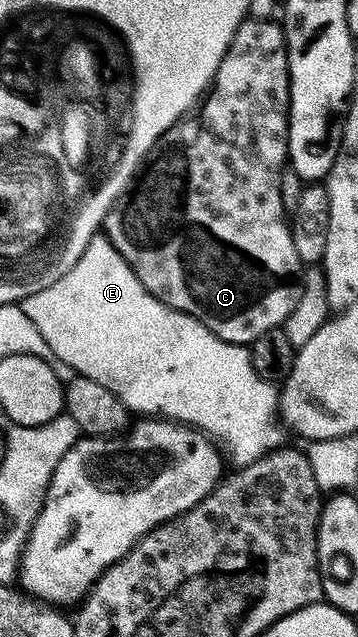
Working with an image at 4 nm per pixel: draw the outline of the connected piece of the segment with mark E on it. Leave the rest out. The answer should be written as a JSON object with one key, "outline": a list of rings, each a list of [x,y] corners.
{"outline":[[[103,233],[93,235],[91,241],[87,241],[87,245],[79,252],[75,263],[67,269],[67,273],[63,277],[59,277],[59,281],[55,281],[55,285],[47,285],[47,289],[39,289],[39,293],[24,296],[19,305],[23,309],[23,313],[27,313],[27,317],[31,317],[35,329],[39,329],[39,333],[43,333],[43,341],[47,341],[47,345],[51,345],[51,349],[55,349],[55,357],[59,357],[59,361],[67,361],[67,365],[71,365],[74,373],[91,377],[91,381],[99,381],[99,385],[107,385],[107,389],[111,389],[111,393],[115,393],[115,397],[119,397],[119,401],[123,401],[123,405],[138,416],[171,419],[175,423],[184,423],[199,431],[204,431],[210,439],[219,444],[224,458],[228,462],[230,459],[234,468],[246,467],[251,461],[263,457],[268,451],[276,451],[278,447],[282,446],[281,431],[283,432],[283,427],[278,419],[278,388],[272,383],[263,381],[259,377],[259,373],[255,373],[248,350],[240,343],[223,341],[218,335],[211,333],[211,329],[204,327],[201,320],[196,319],[194,315],[185,315],[156,299],[142,285],[139,277],[135,277],[131,265],[127,265],[127,261],[123,261],[119,249],[115,249],[115,245],[111,245],[111,241]]]}

